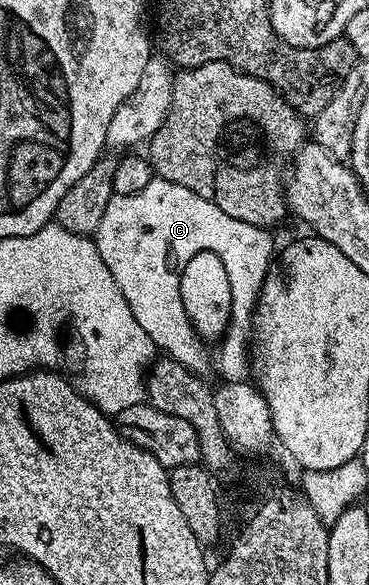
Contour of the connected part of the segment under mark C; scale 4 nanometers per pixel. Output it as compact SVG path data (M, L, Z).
M154 178L151 182L147 182L147 186L143 186L143 190L139 190L139 194L127 194L126 196L114 194L111 198L111 202L107 202L107 211L103 214L103 218L99 222L99 230L95 233L95 243L99 250L99 258L103 258L103 262L107 262L107 270L111 270L111 278L115 278L115 282L119 282L119 290L123 290L123 298L127 298L127 306L131 306L131 314L135 314L135 322L139 322L139 326L143 326L143 330L147 330L147 338L151 338L154 349L160 350L166 357L177 360L178 363L196 374L207 373L205 371L209 368L209 352L205 349L208 348L206 341L202 340L201 337L197 335L197 331L191 326L191 322L187 318L187 310L183 310L181 275L187 266L187 262L191 262L191 258L195 258L195 254L210 252L221 259L223 266L229 272L231 318L229 320L229 329L225 331L225 335L222 336L219 341L219 347L221 347L221 349L217 352L217 364L221 367L222 374L225 375L222 377L224 377L226 381L231 381L242 379L251 368L251 329L253 327L253 312L257 309L257 299L261 293L265 275L269 272L269 266L275 259L273 240L269 235L270 233L266 231L266 229L260 228L259 226L251 226L247 222L239 222L239 218L231 218L231 214L223 214L223 210L219 210L219 206L215 206L215 202L211 202L207 198L199 198L199 194L187 190L187 186L179 186L175 182L167 182L160 178Z

